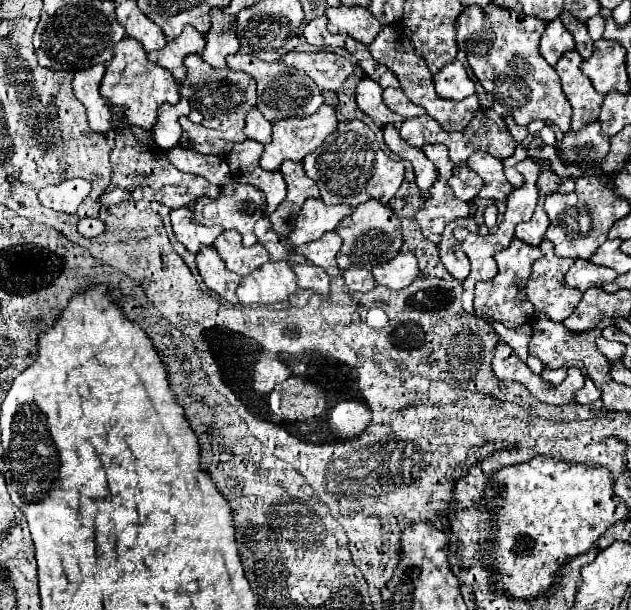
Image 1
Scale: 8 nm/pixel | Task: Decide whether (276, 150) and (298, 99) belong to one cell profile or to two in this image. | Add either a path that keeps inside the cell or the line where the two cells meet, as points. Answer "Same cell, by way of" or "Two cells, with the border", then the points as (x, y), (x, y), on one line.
Two cells, with the border (271, 123), (277, 122), (278, 120), (305, 118), (306, 116), (313, 116), (316, 112), (319, 112), (319, 109), (325, 104)

